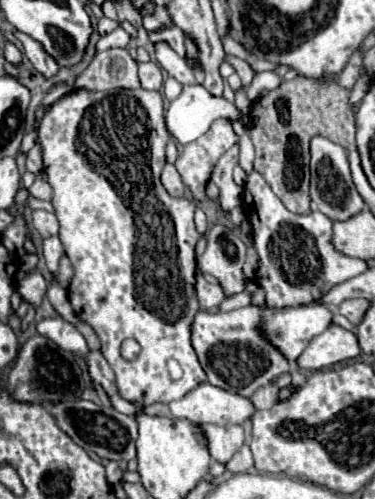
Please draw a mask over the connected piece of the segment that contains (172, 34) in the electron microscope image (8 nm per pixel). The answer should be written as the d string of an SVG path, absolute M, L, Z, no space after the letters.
M172 26L172 28L164 28L160 34L158 32L148 32L148 38L158 44L158 42L166 42L176 54L184 56L186 54L186 48L182 44L182 30L178 26Z

